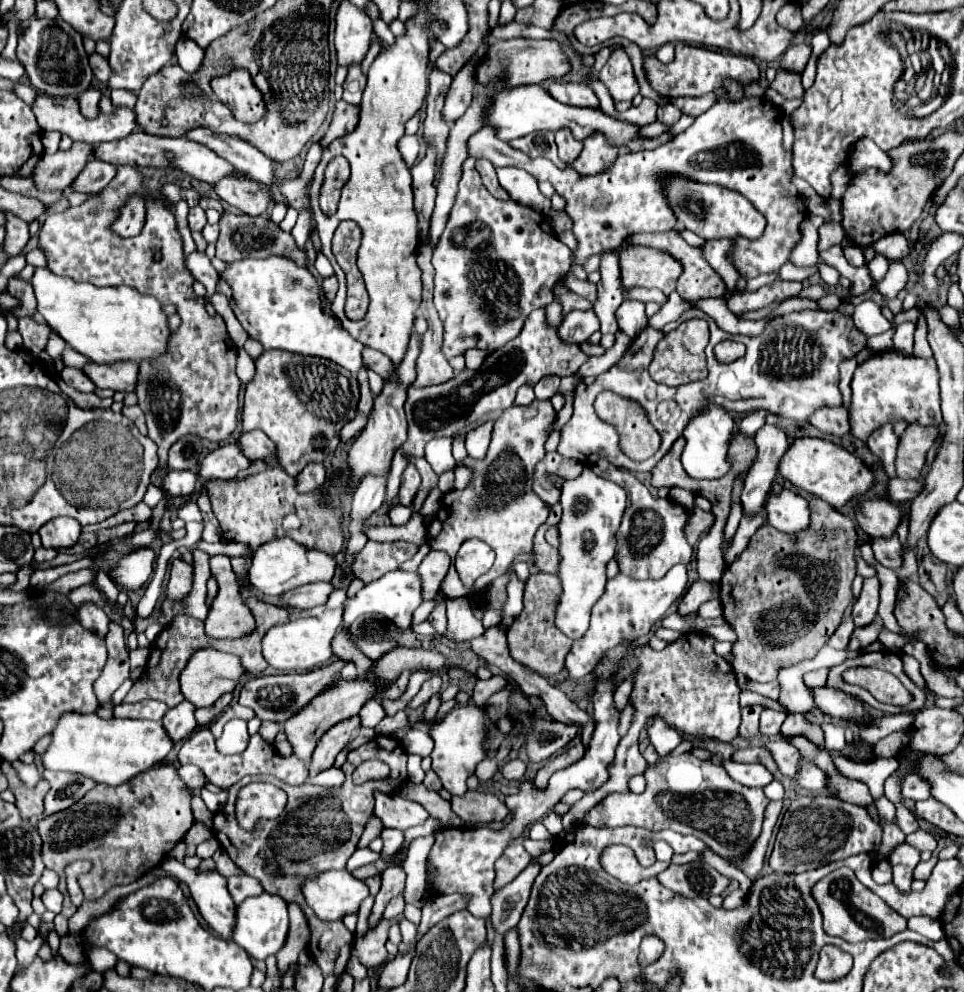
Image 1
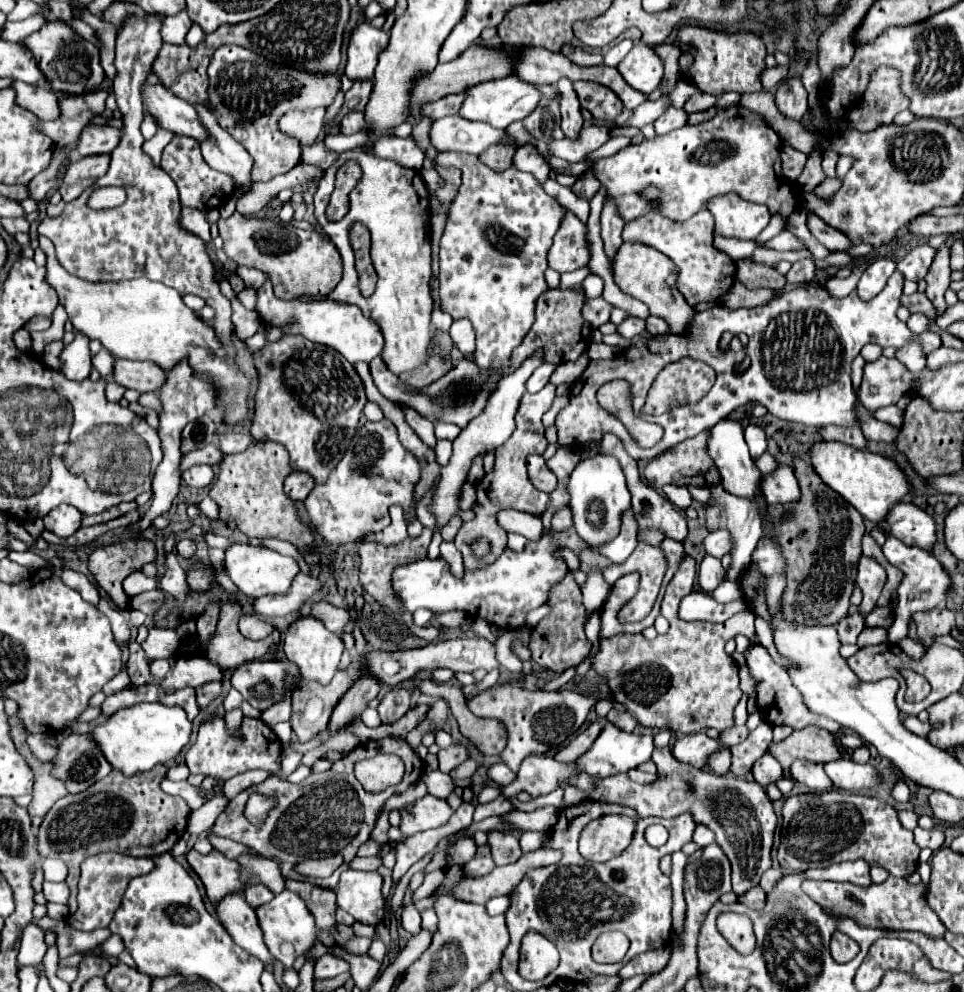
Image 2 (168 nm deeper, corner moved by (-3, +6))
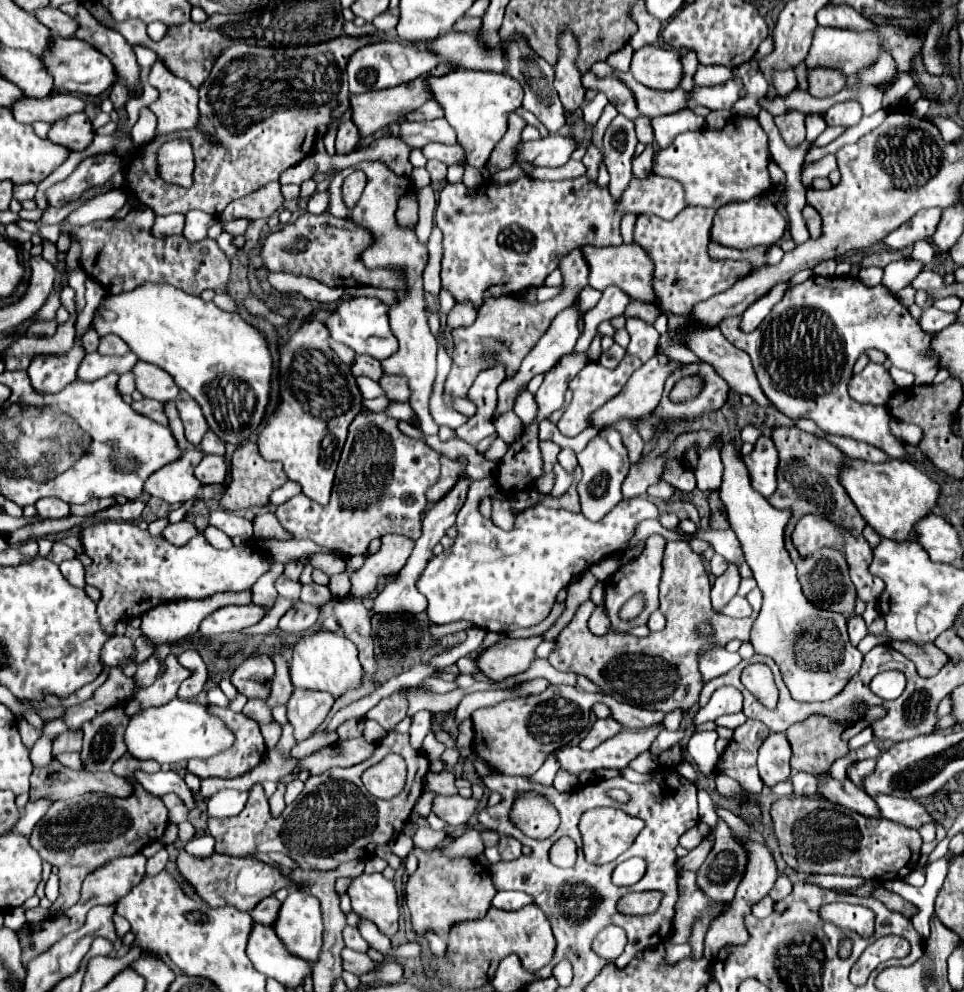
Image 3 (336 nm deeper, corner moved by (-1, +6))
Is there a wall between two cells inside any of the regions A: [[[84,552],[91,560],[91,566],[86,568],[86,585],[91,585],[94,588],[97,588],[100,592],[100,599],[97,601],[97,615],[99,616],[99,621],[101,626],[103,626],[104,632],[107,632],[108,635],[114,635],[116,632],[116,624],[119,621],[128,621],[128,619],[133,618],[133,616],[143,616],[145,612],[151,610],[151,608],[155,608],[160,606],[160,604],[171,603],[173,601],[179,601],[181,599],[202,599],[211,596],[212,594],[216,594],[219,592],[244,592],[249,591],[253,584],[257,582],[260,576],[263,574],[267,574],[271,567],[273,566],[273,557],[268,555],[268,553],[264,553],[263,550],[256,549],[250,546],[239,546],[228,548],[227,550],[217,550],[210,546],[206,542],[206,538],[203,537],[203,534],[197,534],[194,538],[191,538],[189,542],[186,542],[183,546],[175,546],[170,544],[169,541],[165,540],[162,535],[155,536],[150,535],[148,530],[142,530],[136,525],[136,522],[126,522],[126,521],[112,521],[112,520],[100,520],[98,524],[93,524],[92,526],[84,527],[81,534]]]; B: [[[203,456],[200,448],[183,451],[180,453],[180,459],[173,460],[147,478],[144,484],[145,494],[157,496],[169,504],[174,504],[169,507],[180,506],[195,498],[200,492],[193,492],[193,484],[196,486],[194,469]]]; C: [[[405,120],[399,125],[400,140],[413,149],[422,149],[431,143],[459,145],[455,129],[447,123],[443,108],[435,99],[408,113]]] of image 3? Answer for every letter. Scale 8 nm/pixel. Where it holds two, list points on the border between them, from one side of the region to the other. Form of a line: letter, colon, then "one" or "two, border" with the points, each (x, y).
A: one
B: one
C: two, border (443, 117), (424, 120), (406, 121)

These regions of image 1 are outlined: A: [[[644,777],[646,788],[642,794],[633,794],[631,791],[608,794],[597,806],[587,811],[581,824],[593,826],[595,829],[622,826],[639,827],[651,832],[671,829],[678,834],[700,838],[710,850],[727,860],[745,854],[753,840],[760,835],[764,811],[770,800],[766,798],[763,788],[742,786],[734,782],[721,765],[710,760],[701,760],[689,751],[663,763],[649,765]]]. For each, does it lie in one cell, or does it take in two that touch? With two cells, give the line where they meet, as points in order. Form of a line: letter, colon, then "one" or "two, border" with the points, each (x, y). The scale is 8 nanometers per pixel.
A: one

